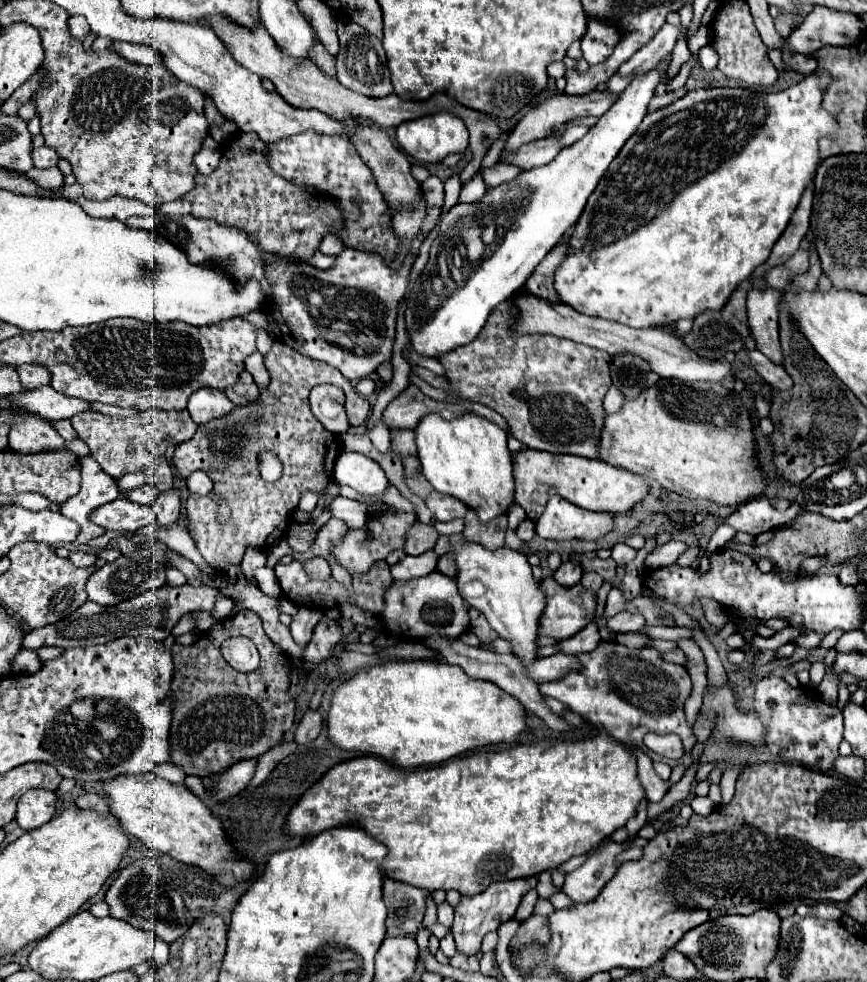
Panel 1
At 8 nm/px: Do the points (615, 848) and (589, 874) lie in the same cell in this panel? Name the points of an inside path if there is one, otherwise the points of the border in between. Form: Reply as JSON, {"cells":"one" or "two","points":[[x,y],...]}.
{"cells":"one","points":[[597,856]]}

